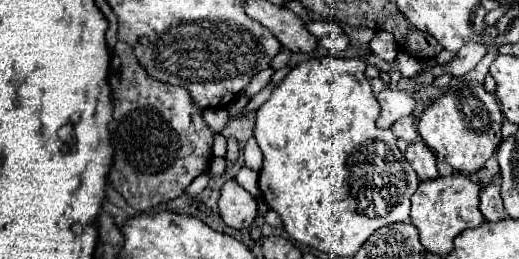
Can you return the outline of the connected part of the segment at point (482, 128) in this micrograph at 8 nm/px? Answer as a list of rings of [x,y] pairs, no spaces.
[[[455,82],[441,98],[425,108],[419,120],[419,134],[433,150],[437,160],[451,164],[457,172],[469,176],[485,166],[501,144],[503,112],[495,94],[485,92],[481,82]]]

